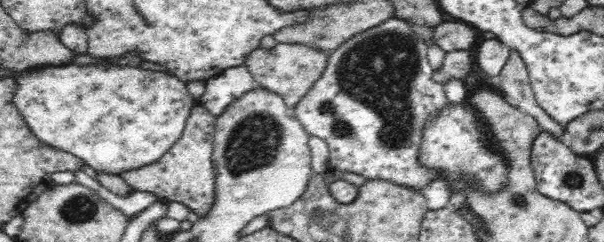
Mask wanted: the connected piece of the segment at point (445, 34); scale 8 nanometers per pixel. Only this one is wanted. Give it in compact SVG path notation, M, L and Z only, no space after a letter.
M442 23L432 29L430 39L434 45L442 47L446 53L450 51L468 51L472 43L476 43L478 29L464 23Z

